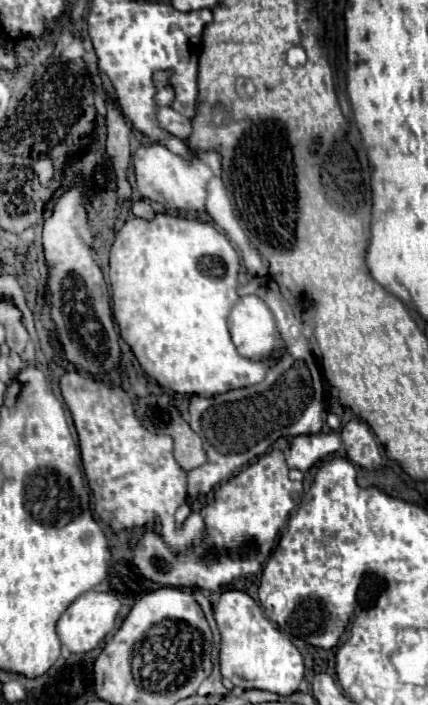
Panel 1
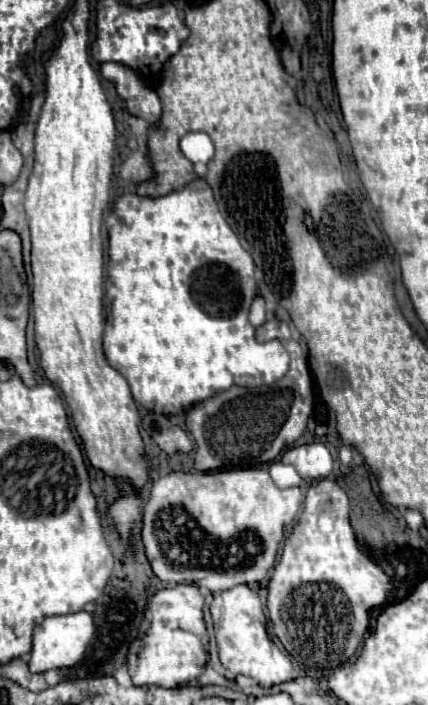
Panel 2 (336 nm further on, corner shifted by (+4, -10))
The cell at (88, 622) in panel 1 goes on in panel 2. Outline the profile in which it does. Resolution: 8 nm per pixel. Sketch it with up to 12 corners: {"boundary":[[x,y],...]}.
{"boundary":[[88,612],[34,630],[30,672],[76,666],[96,634]]}

